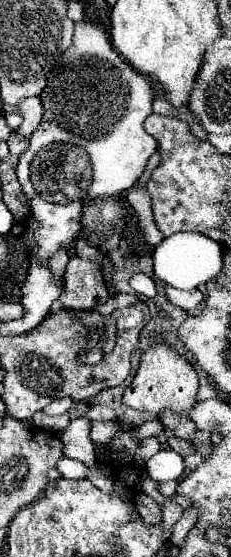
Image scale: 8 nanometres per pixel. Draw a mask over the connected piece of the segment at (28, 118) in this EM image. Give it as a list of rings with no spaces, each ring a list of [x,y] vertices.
[[[26,98],[24,102],[16,104],[16,108],[22,114],[22,124],[16,128],[16,132],[18,132],[18,136],[22,140],[26,140],[38,128],[38,124],[40,124],[42,104],[40,104],[40,98]]]

